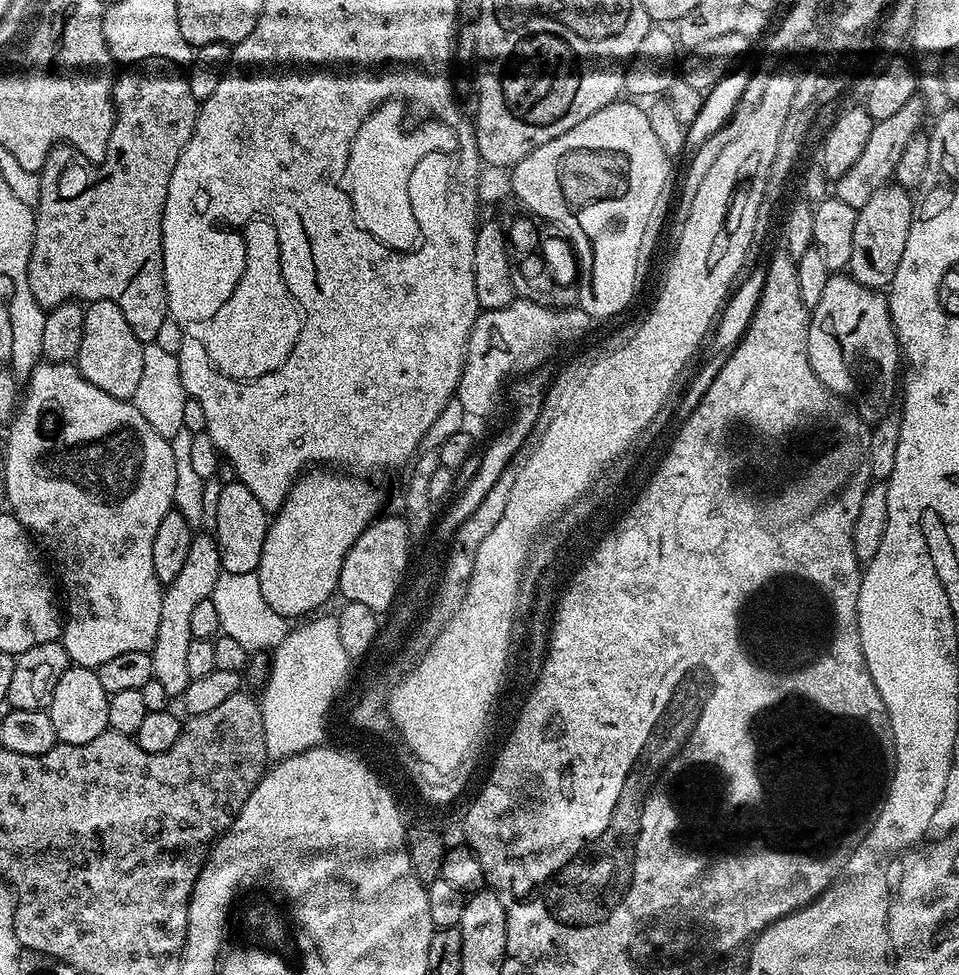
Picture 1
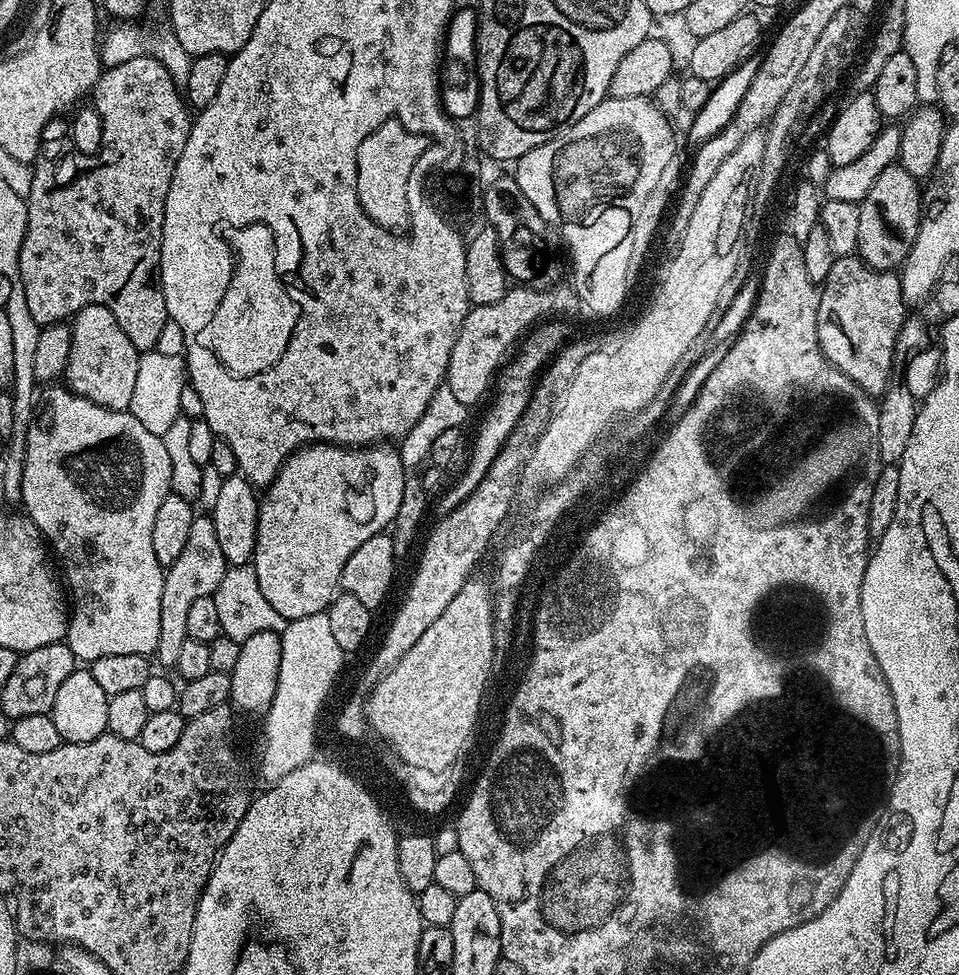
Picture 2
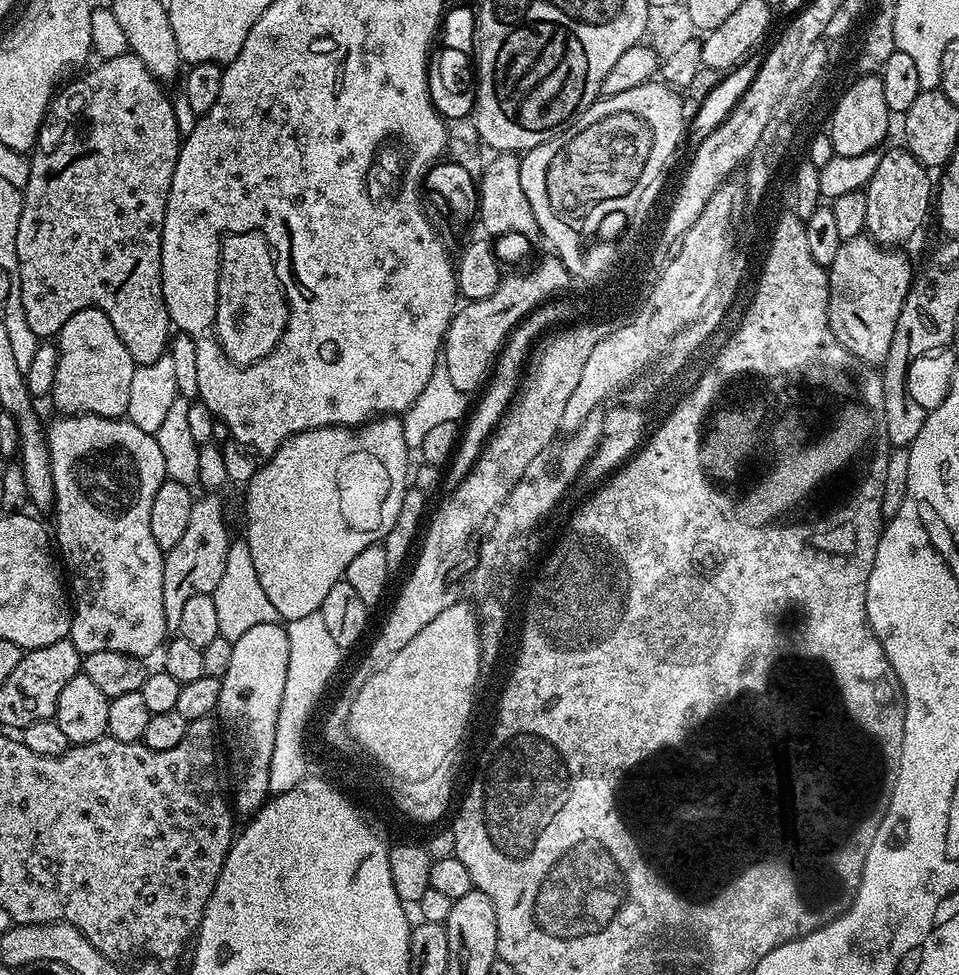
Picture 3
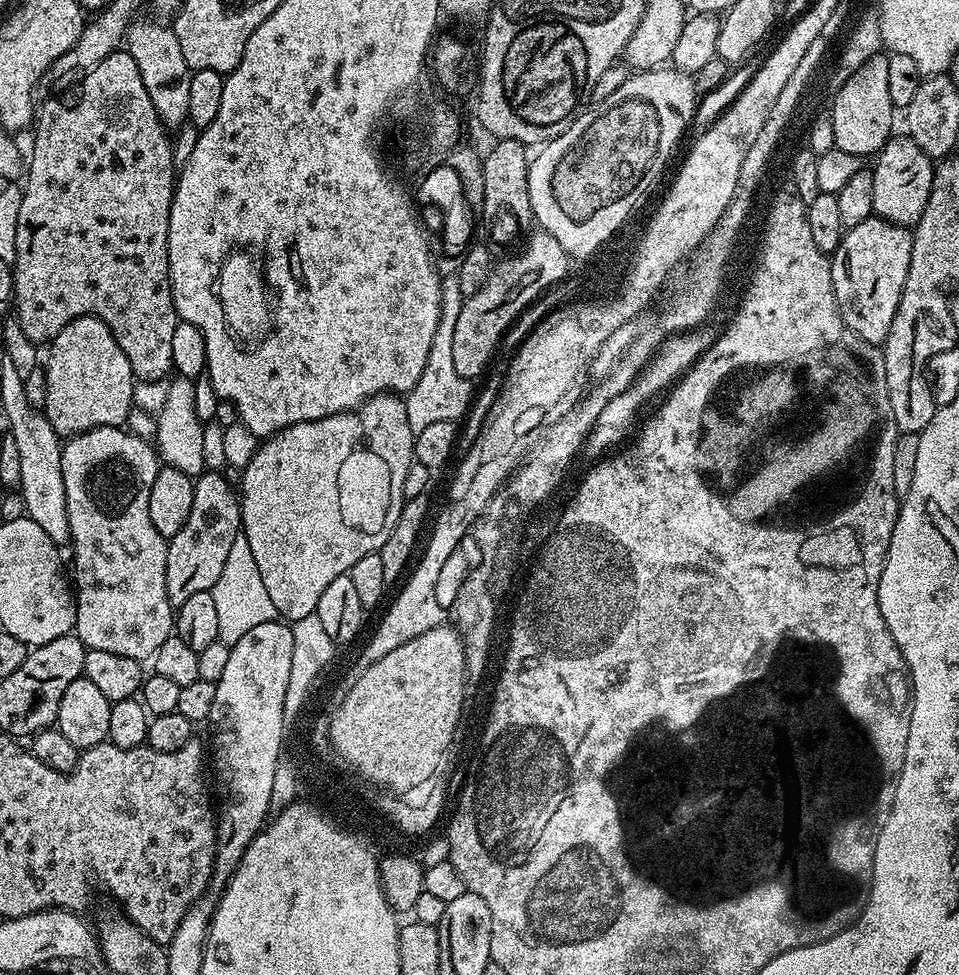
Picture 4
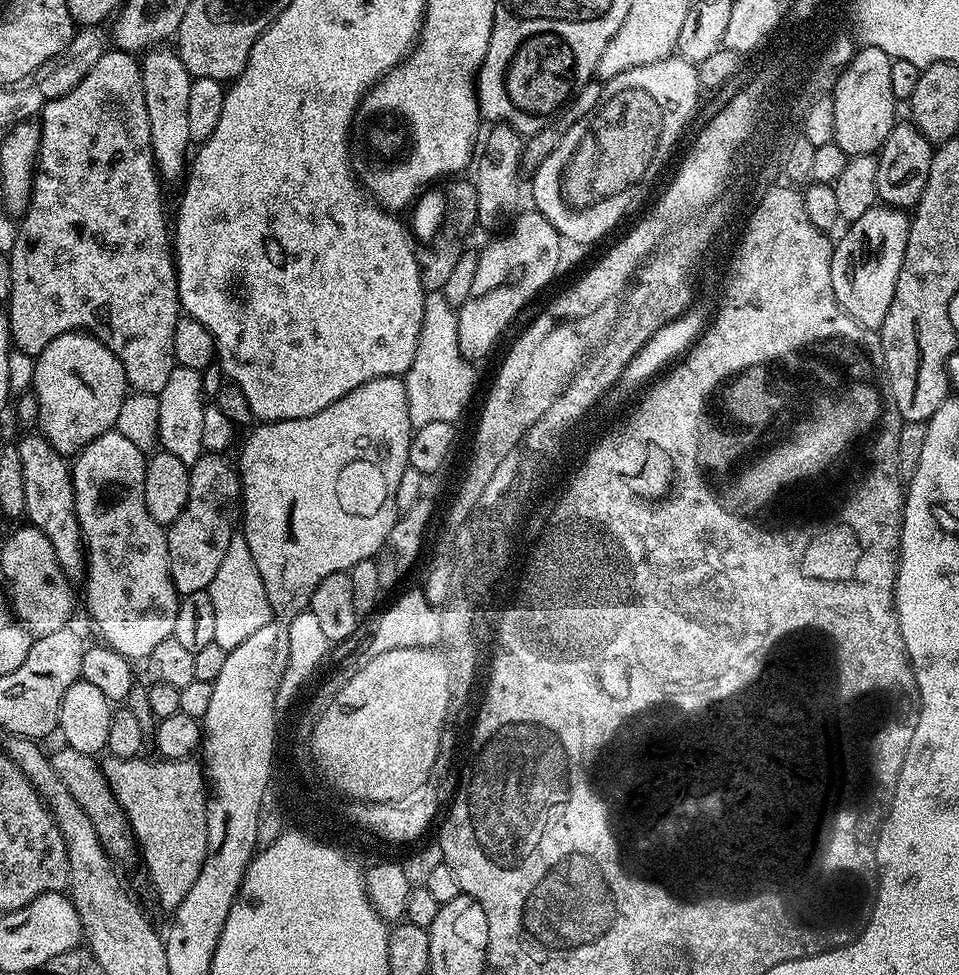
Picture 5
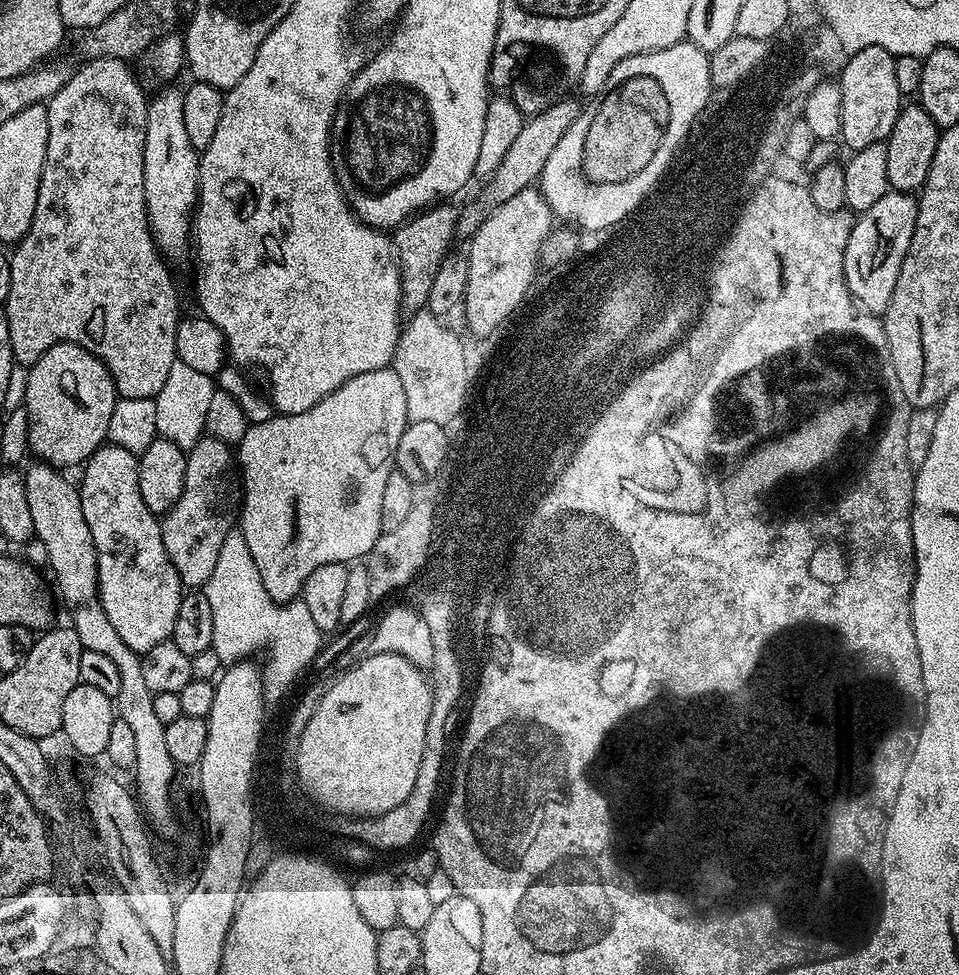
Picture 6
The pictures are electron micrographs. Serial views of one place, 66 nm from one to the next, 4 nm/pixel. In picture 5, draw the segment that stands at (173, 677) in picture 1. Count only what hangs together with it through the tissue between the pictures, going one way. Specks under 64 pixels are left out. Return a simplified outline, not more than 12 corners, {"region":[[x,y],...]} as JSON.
{"region":[[220,454],[189,467],[166,528],[181,596],[208,591],[242,516],[240,473]]}

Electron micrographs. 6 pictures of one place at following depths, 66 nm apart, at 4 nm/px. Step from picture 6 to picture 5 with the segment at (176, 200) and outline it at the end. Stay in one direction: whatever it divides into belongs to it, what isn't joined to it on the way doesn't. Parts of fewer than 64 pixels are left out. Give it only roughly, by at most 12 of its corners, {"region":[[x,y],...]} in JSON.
{"region":[[157,46],[140,77],[156,171],[185,175],[190,82],[179,54]]}

